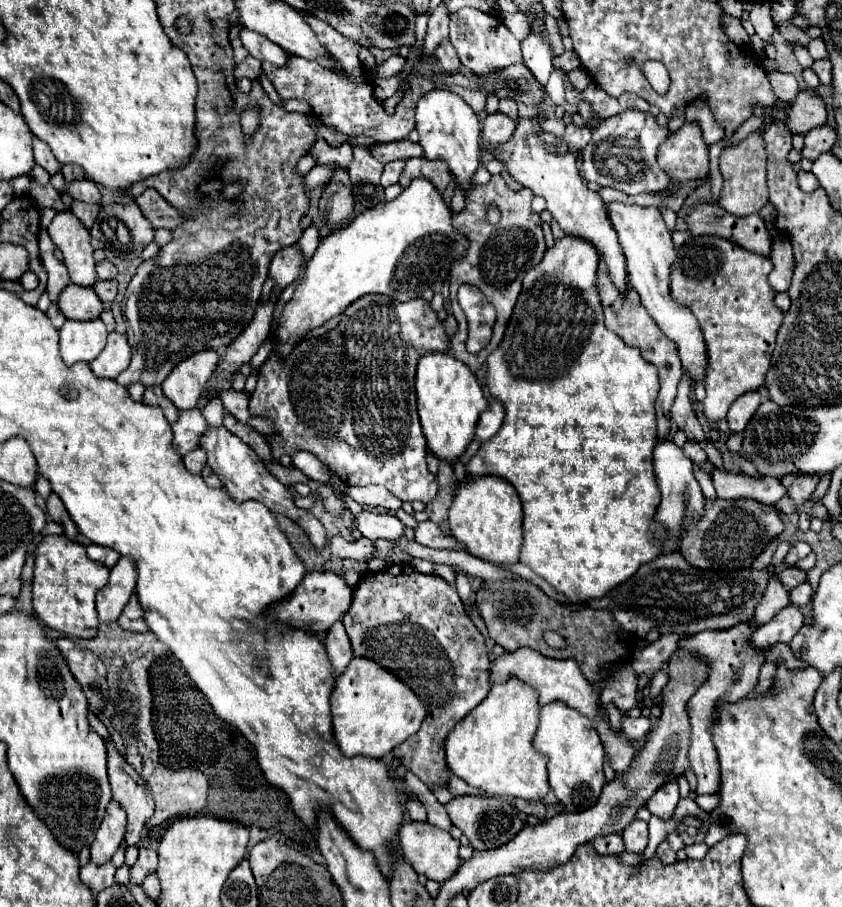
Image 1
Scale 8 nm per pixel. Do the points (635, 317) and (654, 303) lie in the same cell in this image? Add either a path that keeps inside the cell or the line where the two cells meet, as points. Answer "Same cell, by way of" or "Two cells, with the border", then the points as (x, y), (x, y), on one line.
Two cells, with the border (628, 282), (631, 284), (633, 291), (637, 292), (637, 297), (640, 299), (642, 306), (654, 319), (658, 328), (670, 340), (676, 343), (685, 371)

